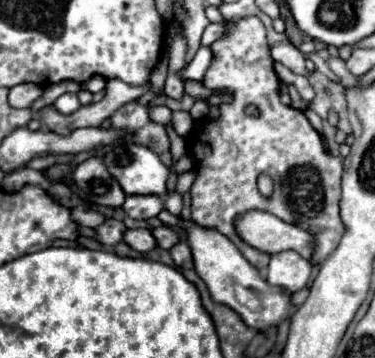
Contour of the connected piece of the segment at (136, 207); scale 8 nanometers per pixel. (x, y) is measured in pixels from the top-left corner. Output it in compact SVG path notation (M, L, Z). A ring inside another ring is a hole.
M127 196L121 208L129 218L149 220L163 210L163 200L161 196Z

